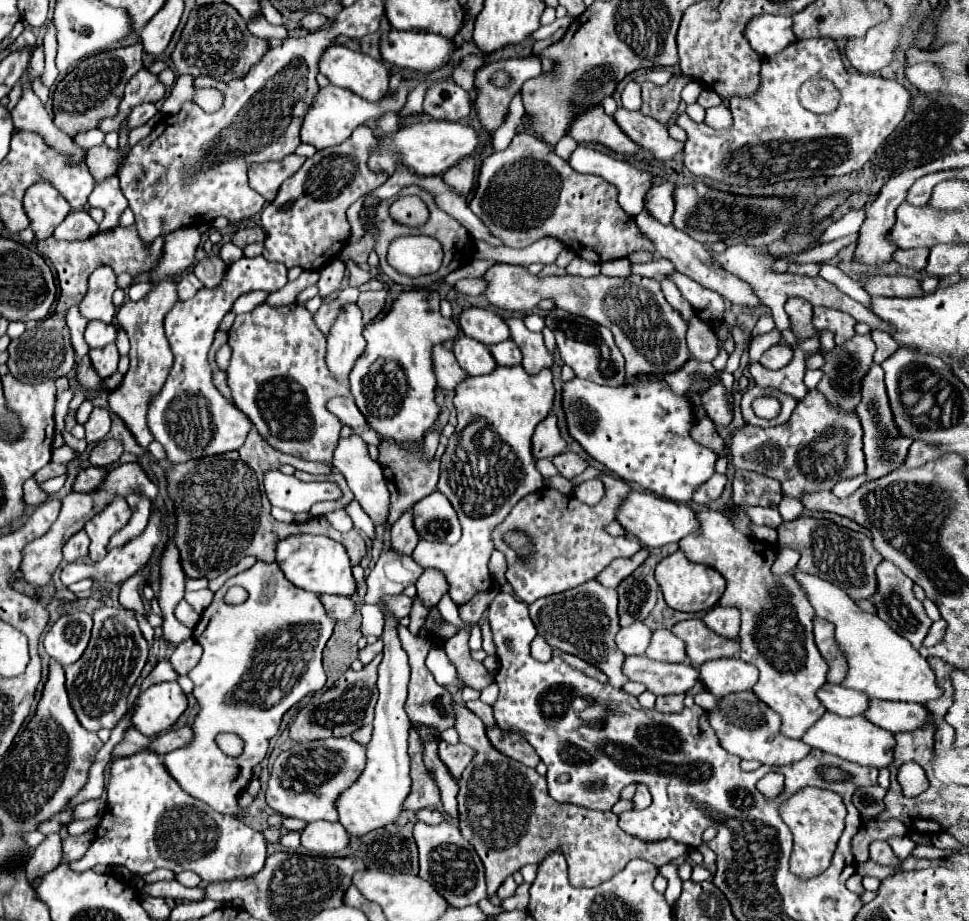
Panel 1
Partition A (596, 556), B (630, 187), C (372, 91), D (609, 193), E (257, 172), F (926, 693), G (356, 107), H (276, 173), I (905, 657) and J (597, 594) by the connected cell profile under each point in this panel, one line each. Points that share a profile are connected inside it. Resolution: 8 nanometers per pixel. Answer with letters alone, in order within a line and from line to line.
A
B
C
D
E H
F I
G
J

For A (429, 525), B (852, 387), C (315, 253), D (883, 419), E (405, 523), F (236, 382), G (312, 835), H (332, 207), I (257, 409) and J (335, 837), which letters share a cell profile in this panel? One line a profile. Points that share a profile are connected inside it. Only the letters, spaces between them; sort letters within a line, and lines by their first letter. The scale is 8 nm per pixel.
A
B
C H
D
E
F I
G J

